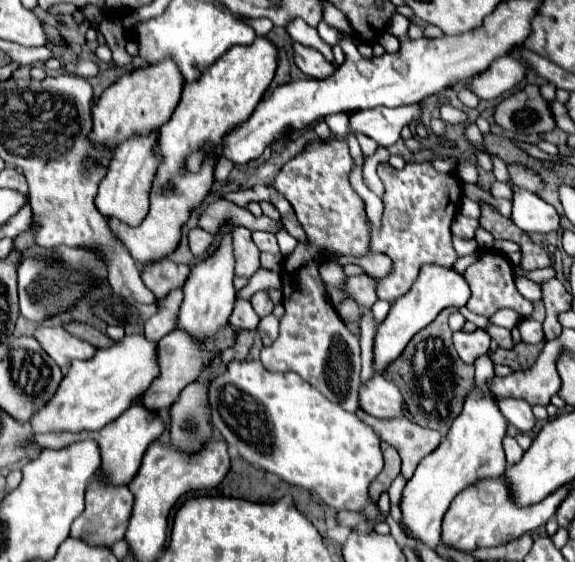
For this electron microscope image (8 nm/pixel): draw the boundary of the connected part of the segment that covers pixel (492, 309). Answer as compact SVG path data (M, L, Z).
M486 249L480 259L476 263L472 263L466 271L464 271L464 279L466 283L470 285L470 299L466 303L466 307L472 311L472 313L478 313L478 315L484 315L484 317L490 317L494 315L498 309L502 307L508 307L508 309L514 309L518 311L520 315L524 317L530 317L532 311L534 311L534 305L532 301L524 299L518 289L516 289L516 283L514 283L514 267L510 265L510 261L506 261L506 257L496 251L496 249Z

